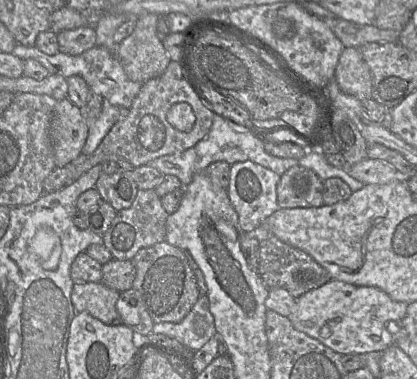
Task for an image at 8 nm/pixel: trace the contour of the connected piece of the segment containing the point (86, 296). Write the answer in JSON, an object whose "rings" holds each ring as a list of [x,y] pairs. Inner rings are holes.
{"rings":[[[102,282],[74,283],[71,301],[76,313],[88,312],[94,318],[109,326],[123,324],[116,309],[120,292]]]}

